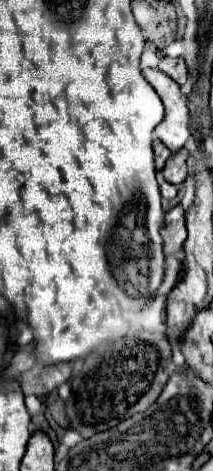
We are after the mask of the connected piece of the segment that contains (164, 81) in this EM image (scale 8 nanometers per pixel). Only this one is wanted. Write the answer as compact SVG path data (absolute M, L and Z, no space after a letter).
M144 68L142 74L166 106L166 116L154 132L172 152L178 152L190 138L190 114L186 106L186 96L182 94L180 86L158 68Z

